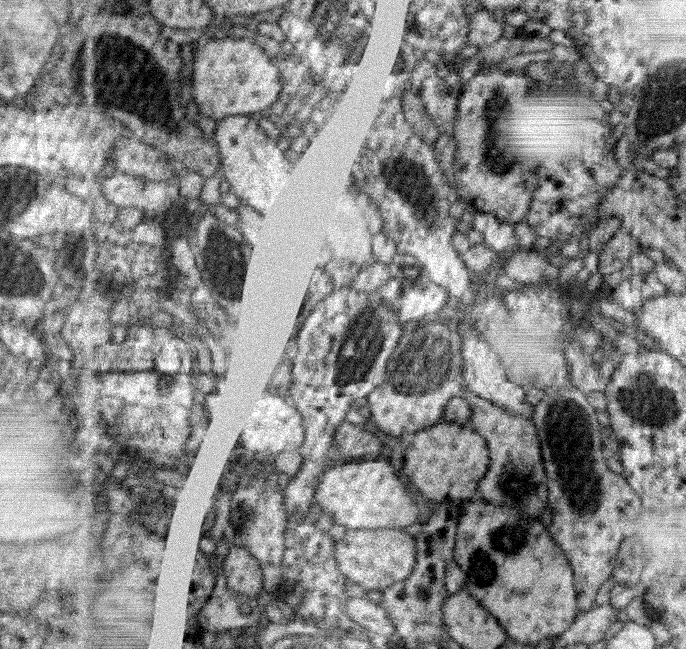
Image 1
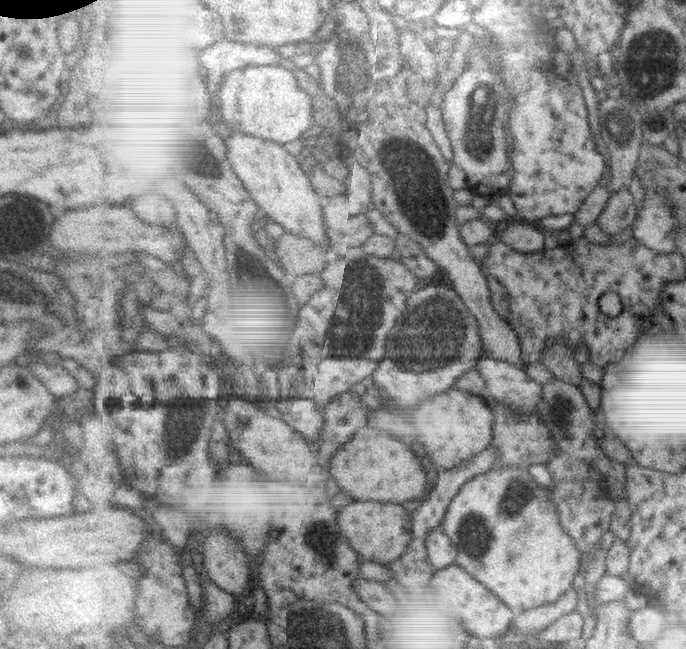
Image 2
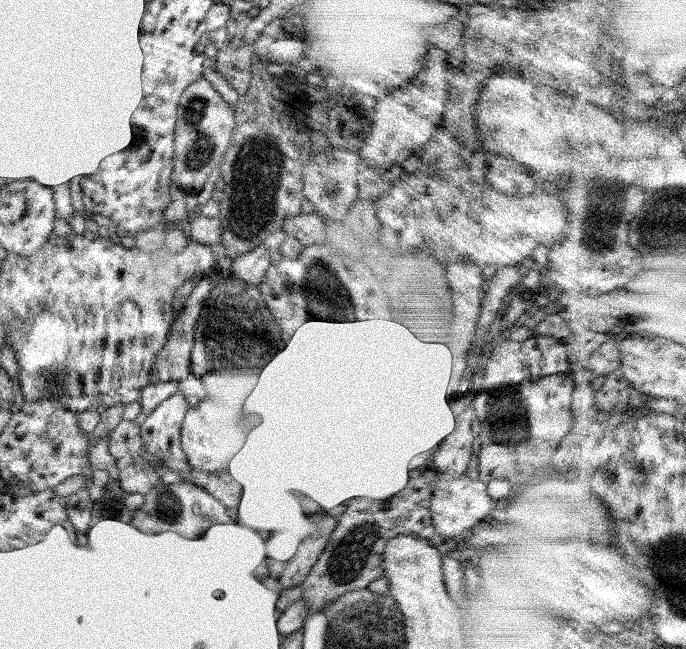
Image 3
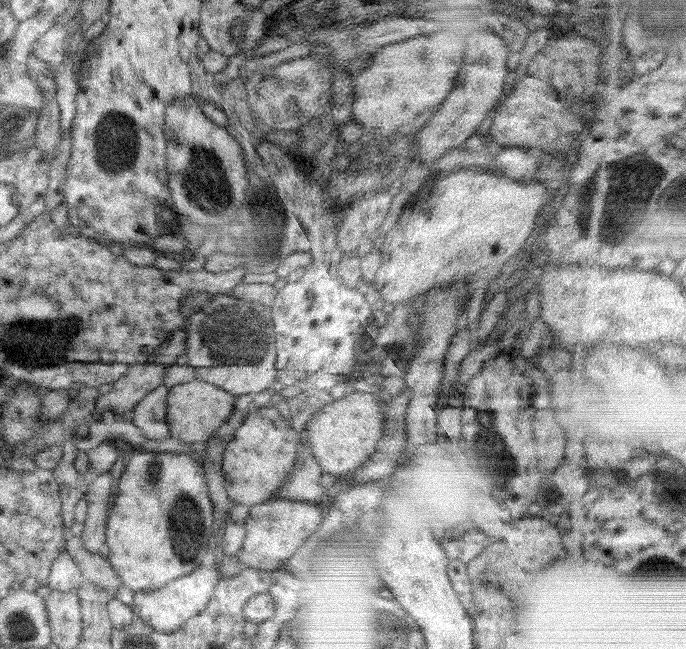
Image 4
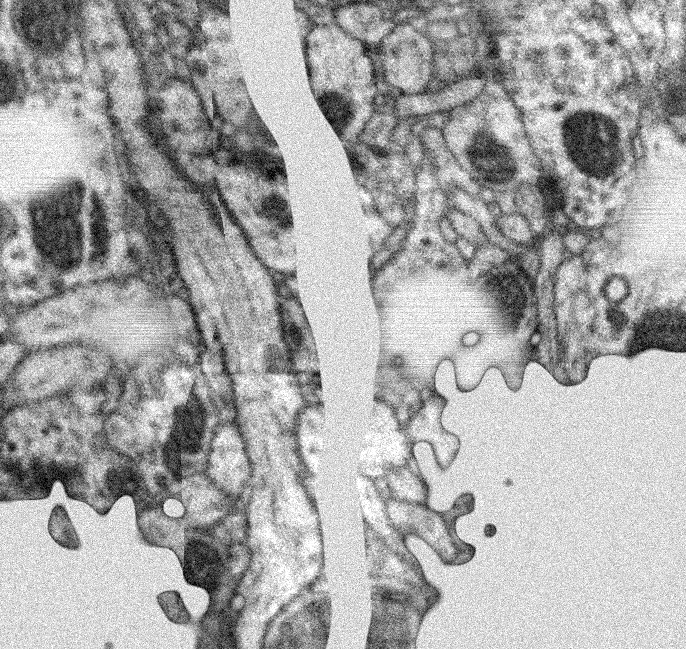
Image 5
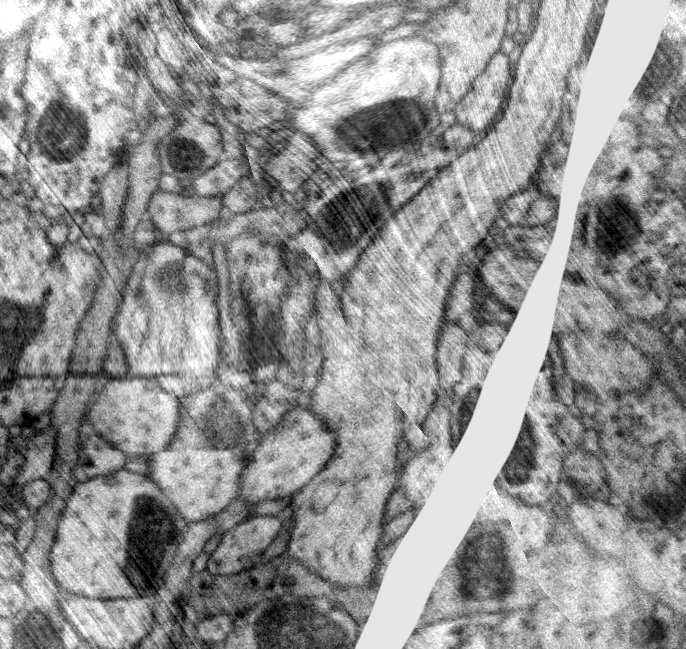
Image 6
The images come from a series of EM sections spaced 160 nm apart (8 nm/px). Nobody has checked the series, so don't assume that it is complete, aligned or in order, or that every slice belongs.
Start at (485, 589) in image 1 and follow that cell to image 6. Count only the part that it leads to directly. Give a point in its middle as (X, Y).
(119, 530)

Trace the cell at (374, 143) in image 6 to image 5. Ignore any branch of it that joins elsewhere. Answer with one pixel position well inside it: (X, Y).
(342, 77)

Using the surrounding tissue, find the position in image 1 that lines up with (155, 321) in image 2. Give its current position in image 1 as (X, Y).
(138, 294)

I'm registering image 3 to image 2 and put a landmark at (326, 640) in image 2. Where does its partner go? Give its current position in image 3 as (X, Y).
(355, 640)

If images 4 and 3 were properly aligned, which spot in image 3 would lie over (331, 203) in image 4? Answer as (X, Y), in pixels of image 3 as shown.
(298, 139)

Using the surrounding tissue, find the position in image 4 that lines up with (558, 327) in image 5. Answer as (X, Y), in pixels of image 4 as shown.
(145, 334)

